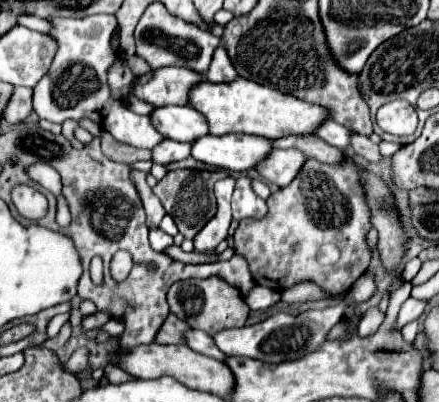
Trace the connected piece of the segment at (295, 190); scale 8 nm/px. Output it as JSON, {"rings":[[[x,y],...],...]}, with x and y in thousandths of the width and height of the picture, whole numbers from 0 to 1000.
{"rings":[[[702,393],[679,428],[679,443],[670,443],[661,463],[624,478],[606,507],[610,527],[601,542],[551,547],[533,577],[533,622],[560,642],[583,706],[624,721],[651,721],[683,701],[715,701],[752,741],[770,741],[793,726],[843,662],[847,622],[834,607],[834,582],[847,572],[843,517],[834,512],[820,423],[802,398],[774,408],[733,408],[715,393]]]}

